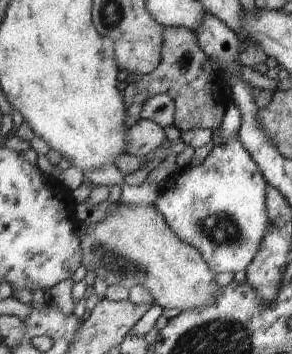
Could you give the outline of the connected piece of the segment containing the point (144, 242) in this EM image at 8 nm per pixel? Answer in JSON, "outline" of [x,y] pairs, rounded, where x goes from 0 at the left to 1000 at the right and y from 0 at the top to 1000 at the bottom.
{"outline":[[[414,573],[414,588],[387,593],[346,627],[312,633],[298,644],[298,661],[274,672],[281,751],[318,763],[332,785],[346,785],[366,808],[414,802],[432,816],[449,808],[490,808],[517,831],[527,862],[558,873],[613,870],[623,879],[661,876],[682,864],[729,859],[743,819],[757,819],[736,791],[736,768],[716,763],[709,740],[695,734],[688,712],[661,695],[637,692],[579,650],[558,610],[527,582],[462,582]]]}

